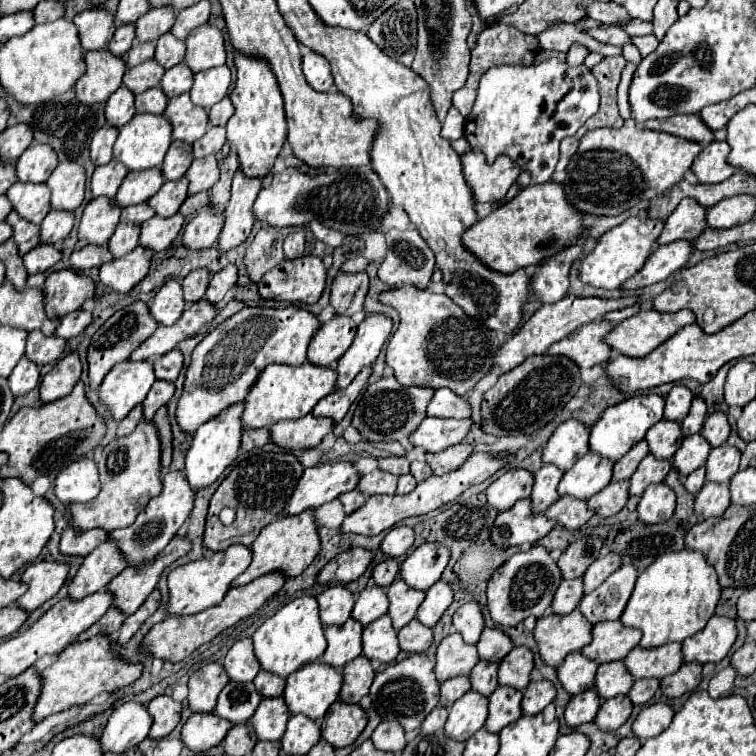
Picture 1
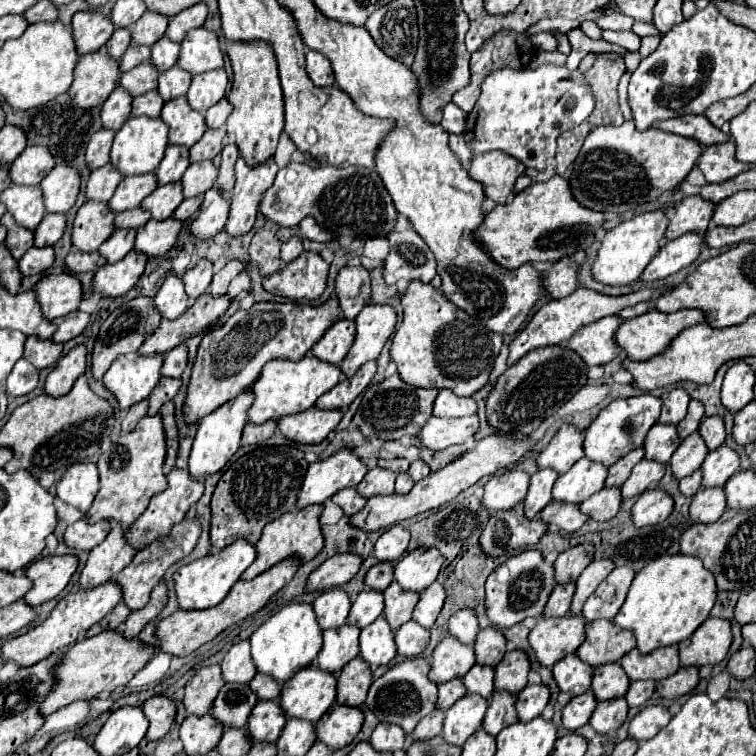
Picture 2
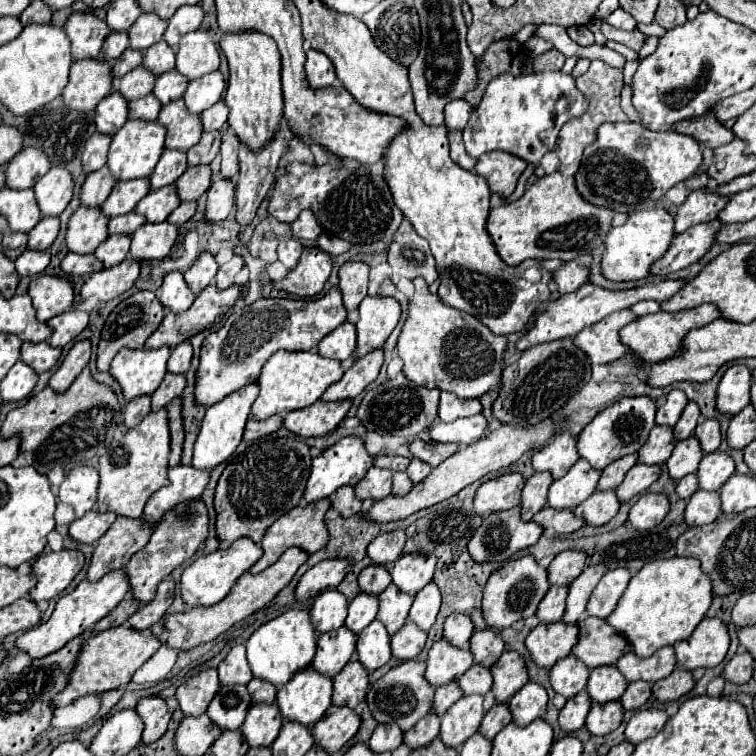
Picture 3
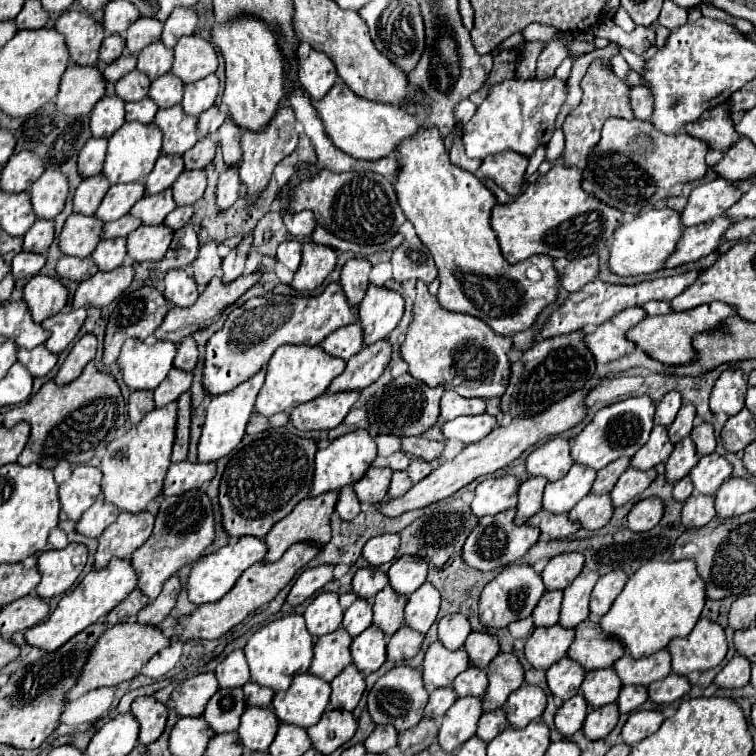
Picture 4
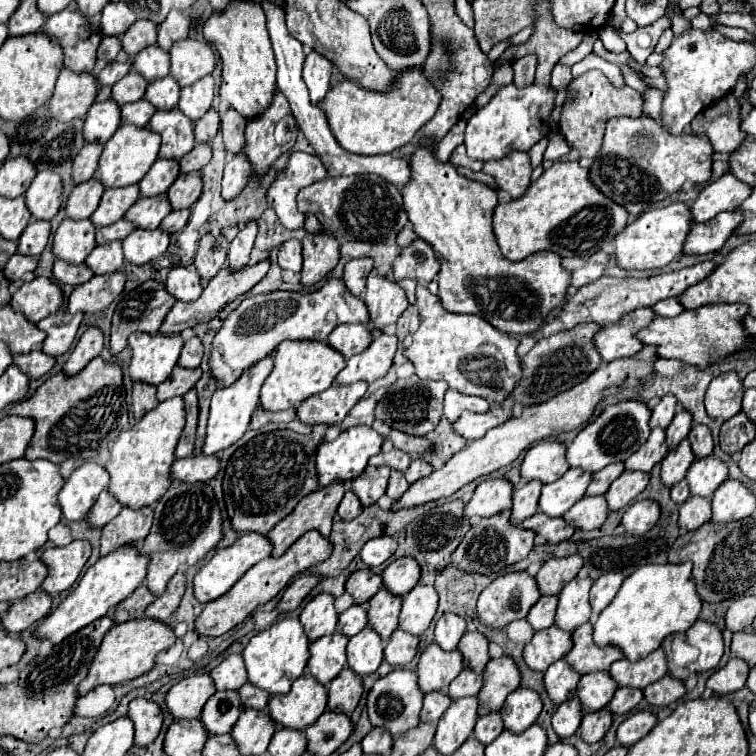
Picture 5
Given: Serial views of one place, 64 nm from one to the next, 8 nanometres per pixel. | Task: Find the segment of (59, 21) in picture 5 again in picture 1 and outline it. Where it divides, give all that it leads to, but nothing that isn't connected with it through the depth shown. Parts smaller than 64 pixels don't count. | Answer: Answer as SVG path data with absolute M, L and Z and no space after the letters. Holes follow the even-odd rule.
M90 8L74 16L74 24L80 34L80 44L82 50L102 50L110 42L114 30L116 30L116 20L114 14L102 10L102 8Z

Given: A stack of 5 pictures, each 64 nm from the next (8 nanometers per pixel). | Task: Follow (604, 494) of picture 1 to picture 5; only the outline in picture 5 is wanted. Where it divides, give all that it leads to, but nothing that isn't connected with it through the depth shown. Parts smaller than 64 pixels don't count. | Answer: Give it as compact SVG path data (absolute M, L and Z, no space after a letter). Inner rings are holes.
M592 496L578 500L566 514L564 520L570 526L576 526L578 530L594 530L604 524L608 516L608 506L604 496Z

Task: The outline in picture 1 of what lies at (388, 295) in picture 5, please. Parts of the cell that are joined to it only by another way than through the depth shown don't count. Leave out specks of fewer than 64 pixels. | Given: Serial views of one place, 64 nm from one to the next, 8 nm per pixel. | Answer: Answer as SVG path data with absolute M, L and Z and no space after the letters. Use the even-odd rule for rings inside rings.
M366 314L364 316L364 320L358 326L352 346L336 362L336 372L338 372L336 388L346 388L354 380L354 376L362 370L362 366L368 366L378 358L390 332L392 332L390 316L386 314Z

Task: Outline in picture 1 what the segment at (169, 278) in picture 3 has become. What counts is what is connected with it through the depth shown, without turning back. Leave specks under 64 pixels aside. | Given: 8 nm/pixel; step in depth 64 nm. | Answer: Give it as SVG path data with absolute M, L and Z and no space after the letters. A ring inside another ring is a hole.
M168 280L158 290L158 294L154 296L150 312L152 312L152 316L156 318L158 324L170 326L180 318L184 308L186 308L186 302L184 302L184 292L182 292L180 282L178 280Z

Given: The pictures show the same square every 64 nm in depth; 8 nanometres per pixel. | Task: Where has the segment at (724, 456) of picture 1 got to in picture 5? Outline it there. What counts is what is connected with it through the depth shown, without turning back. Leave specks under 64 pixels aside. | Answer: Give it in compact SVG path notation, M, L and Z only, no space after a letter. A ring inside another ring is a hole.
M714 456L694 460L686 472L690 494L702 498L710 498L726 478L728 478L726 464Z

